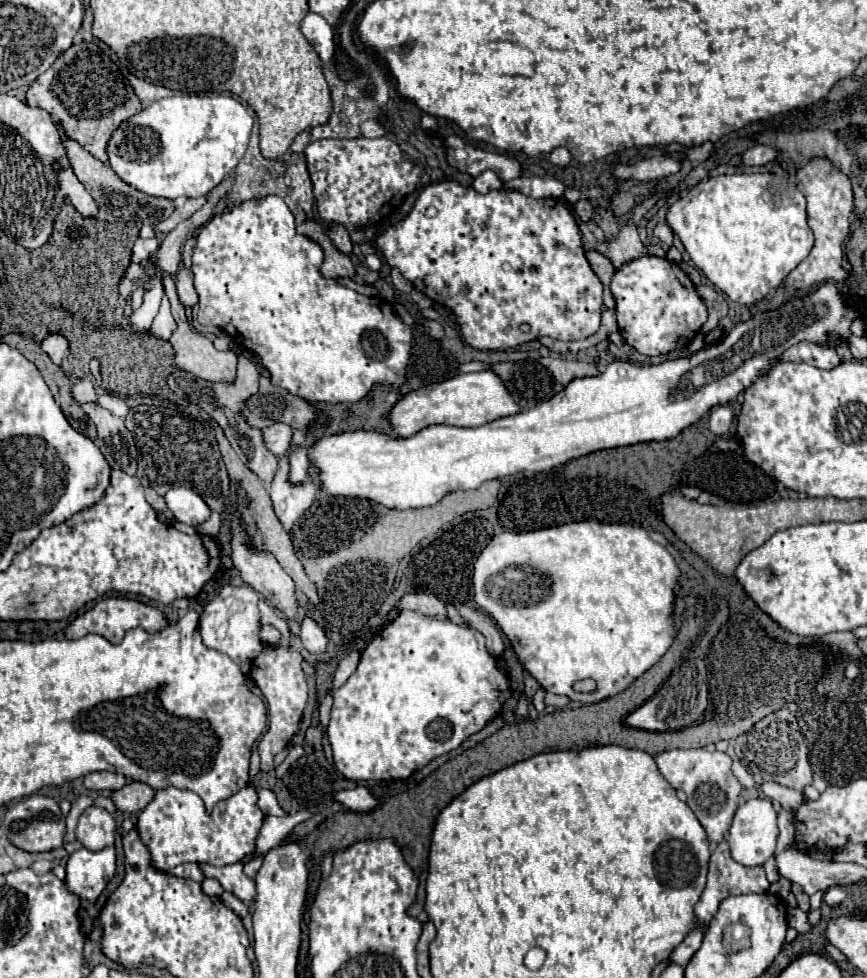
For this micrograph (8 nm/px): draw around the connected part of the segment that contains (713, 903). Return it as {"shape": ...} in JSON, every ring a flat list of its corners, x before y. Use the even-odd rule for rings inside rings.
{"shape":[[720,843,714,851,712,851,712,857,710,857,710,871,708,871,708,883,706,883,706,889,700,897,700,901,696,903,694,907,694,915,696,915,696,929,698,927,706,927,710,923,710,919,716,915,718,911,718,905,722,899,730,897,730,895,742,895,742,893,766,893,770,887,768,879,766,879,766,873,764,873,764,867,744,867,740,863,736,863,732,857,730,857,730,849,728,849,728,843]]}

